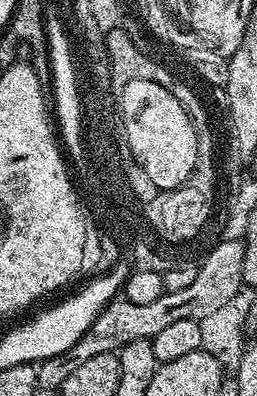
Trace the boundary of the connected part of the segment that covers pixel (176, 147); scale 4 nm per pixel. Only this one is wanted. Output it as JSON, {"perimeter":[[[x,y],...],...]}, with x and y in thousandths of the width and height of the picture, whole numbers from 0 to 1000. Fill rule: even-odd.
{"perimeter":[[[525,202],[471,227],[463,278],[510,386],[556,427],[556,437],[572,437],[572,447],[599,460],[607,480],[638,487],[712,470],[743,447],[767,414],[763,331],[728,275],[712,275],[712,265],[696,265],[689,247],[654,232],[634,212],[588,202]]]}

